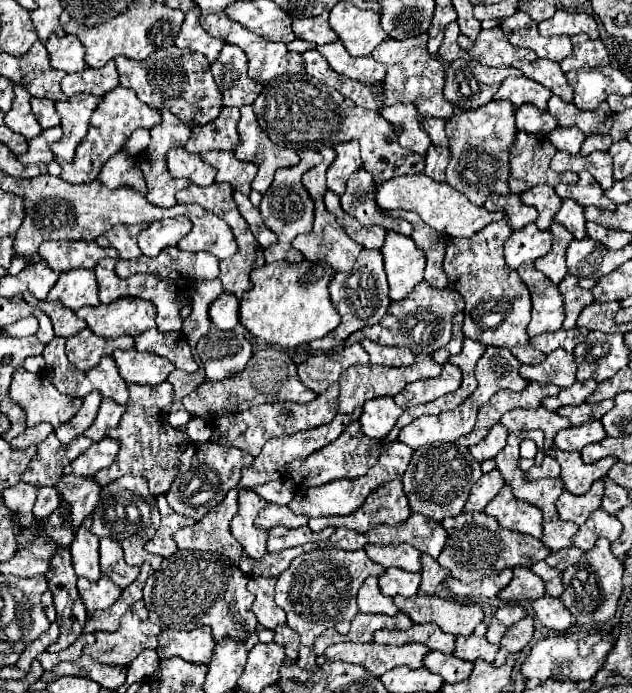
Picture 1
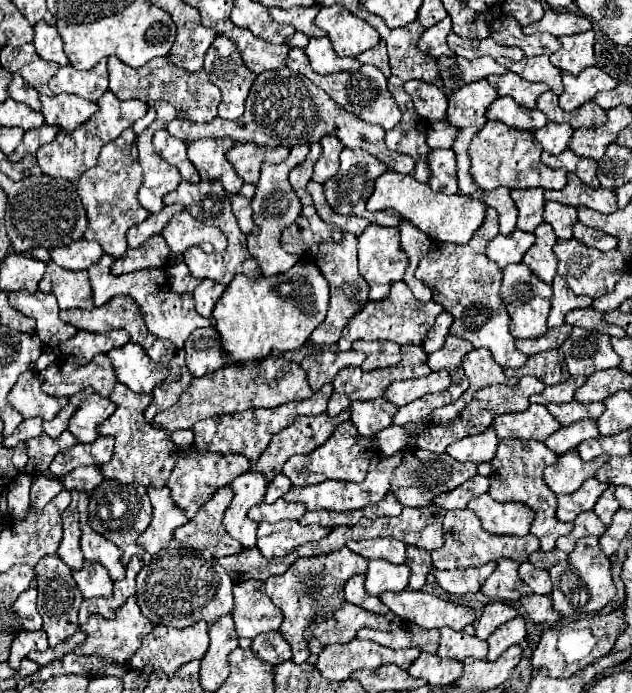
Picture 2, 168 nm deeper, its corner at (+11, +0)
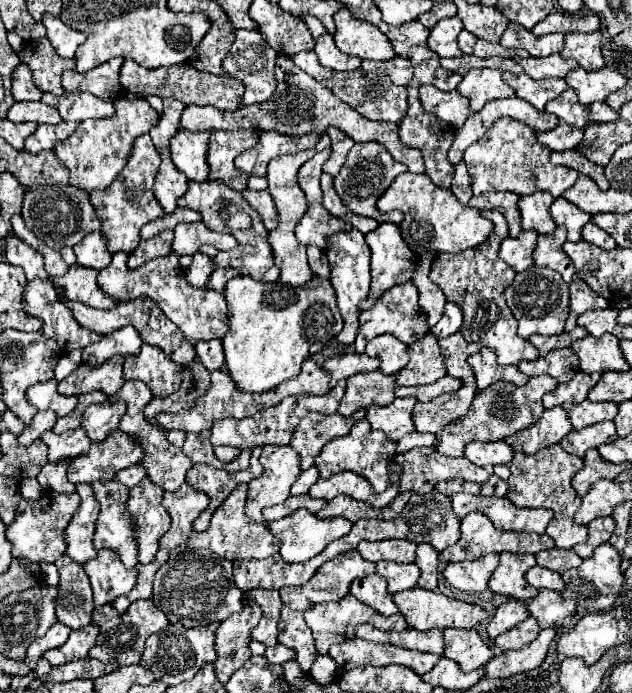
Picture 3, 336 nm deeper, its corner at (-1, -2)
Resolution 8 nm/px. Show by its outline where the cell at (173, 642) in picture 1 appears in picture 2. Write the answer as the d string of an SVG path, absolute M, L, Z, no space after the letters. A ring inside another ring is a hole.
M198 621L186 629L172 629L166 625L156 625L148 635L140 637L142 645L130 659L130 667L136 671L164 671L164 673L174 673L180 665L202 659L204 653L208 651L208 625L204 621Z

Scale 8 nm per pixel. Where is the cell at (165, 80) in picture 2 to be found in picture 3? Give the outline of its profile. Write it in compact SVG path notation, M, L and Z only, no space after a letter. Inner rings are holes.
M126 59L120 71L120 85L124 91L136 93L136 95L156 95L156 97L170 97L178 99L184 105L212 105L222 111L236 111L240 107L240 99L244 95L244 83L238 79L228 77L216 77L212 73L196 71L190 63L182 65L170 65L170 67L158 67L158 69L146 69L138 65L134 59Z

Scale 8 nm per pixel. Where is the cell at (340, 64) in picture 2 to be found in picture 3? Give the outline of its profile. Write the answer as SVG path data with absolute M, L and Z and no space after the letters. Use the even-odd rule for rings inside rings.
M324 33L316 39L316 47L314 47L320 65L334 69L334 71L354 71L360 67L360 59L352 59L352 55L344 55L336 45L330 33Z

